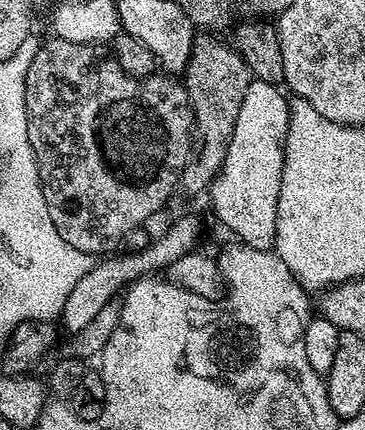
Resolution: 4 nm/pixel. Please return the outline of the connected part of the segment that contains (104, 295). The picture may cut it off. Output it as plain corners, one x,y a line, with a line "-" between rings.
183,215
163,236
152,238
151,244
140,251
130,249
124,250
124,255
120,253
112,254
110,257
103,257
98,260
81,281
69,292
69,298
65,300
61,322
69,334
75,335
78,331
83,331
103,310
107,307
107,302
118,296
120,292
131,286
136,279
150,276
154,267
166,269
172,263
176,263
181,257
185,257
191,251
196,250
199,239
199,223
191,215

